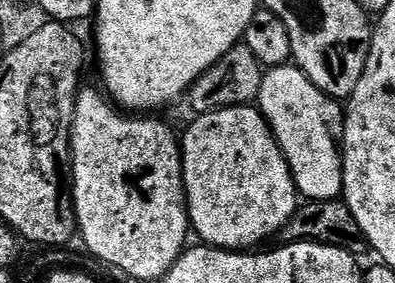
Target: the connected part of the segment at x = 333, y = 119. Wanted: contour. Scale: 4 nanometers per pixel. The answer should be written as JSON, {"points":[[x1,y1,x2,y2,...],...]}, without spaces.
{"points":[[295,64,277,65,264,74,258,108,270,122,276,141,292,168,296,185,305,198,334,201,345,192,346,174,341,146,332,138,332,129,342,125,342,105,329,97]]}

